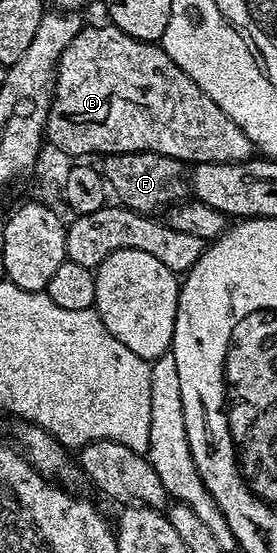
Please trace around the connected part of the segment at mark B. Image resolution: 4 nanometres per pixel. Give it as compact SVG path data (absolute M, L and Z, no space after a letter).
M112 23L104 24L93 25L90 29L89 26L82 27L79 35L75 35L71 47L67 47L67 51L63 51L63 55L59 59L57 81L53 84L53 102L49 108L47 123L45 124L48 144L53 144L59 152L73 157L69 159L85 159L88 158L85 157L88 153L101 153L100 155L111 153L157 153L160 157L170 161L184 161L199 166L203 163L248 161L254 156L255 150L251 139L247 139L247 135L243 135L243 131L239 131L239 123L232 121L219 107L219 103L215 103L215 99L211 99L211 95L207 95L207 91L203 91L203 87L199 87L199 83L195 83L195 79L191 79L167 56L160 44L151 41L140 41L131 35L127 35Z

